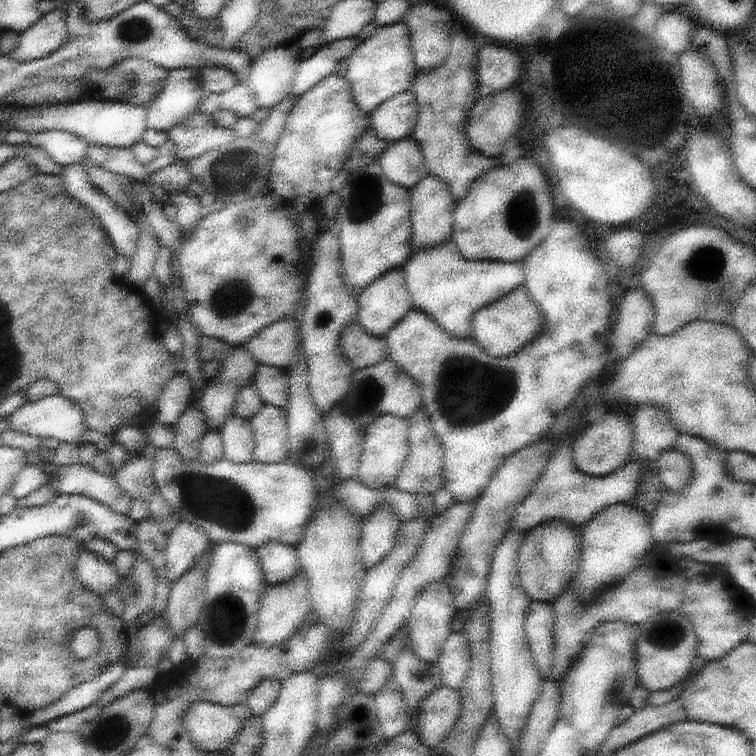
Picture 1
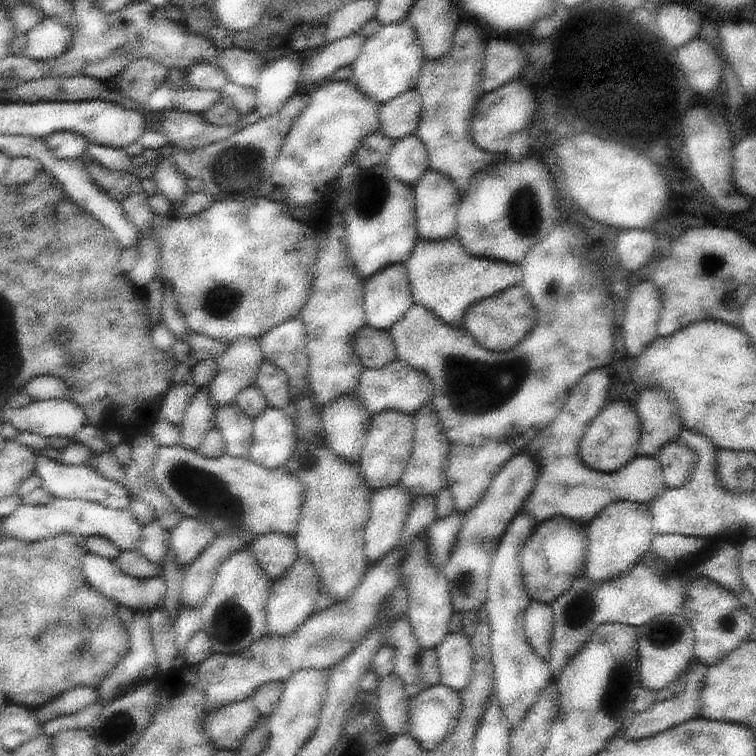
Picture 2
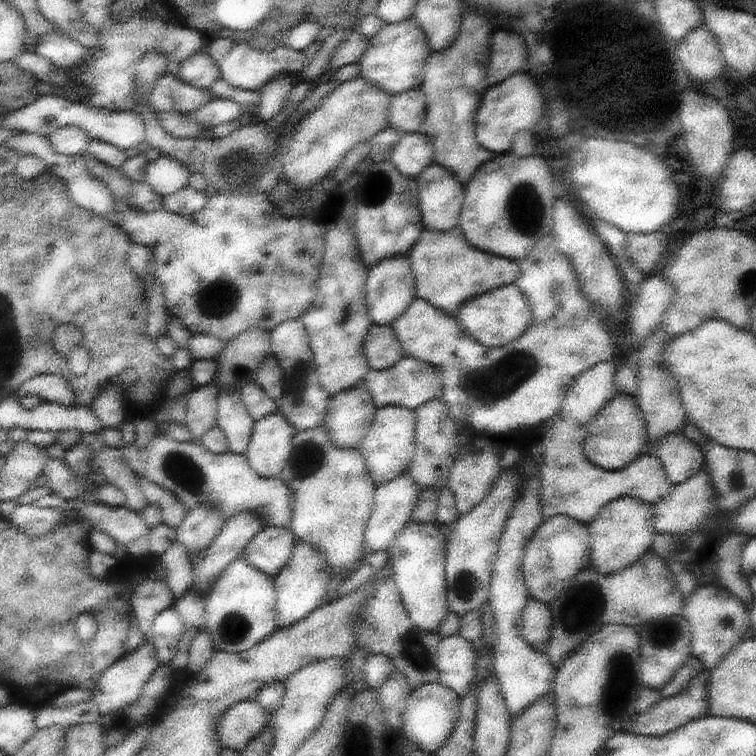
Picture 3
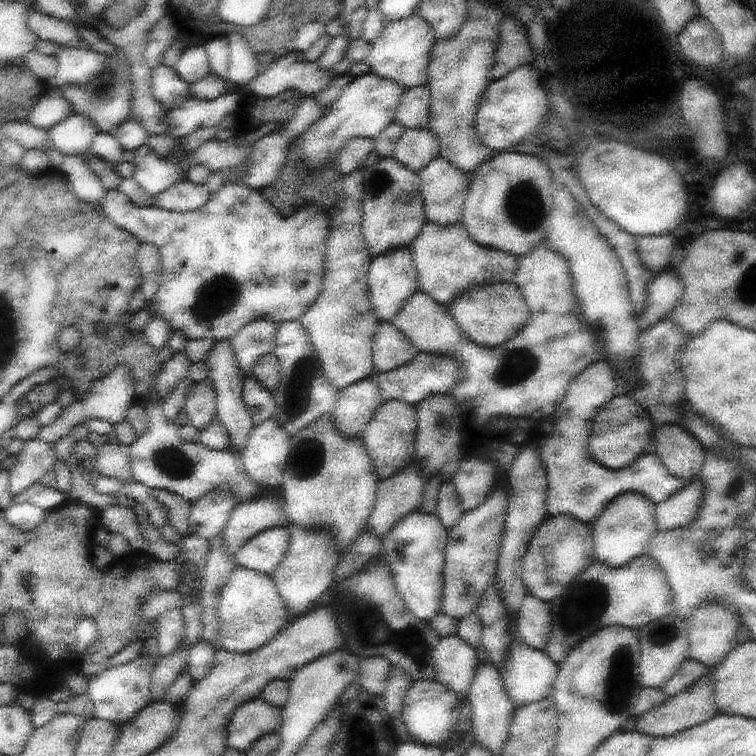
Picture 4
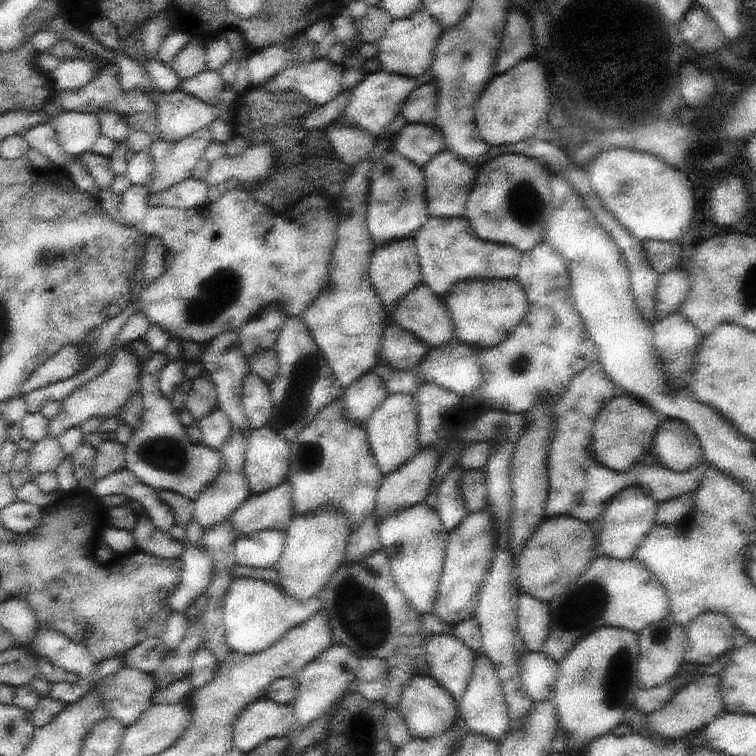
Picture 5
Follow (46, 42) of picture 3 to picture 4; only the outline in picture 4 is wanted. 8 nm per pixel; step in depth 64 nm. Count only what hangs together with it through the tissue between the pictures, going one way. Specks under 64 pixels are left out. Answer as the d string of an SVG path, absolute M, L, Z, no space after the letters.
M61 44L57 48L57 54L53 54L59 62L59 80L65 84L79 84L85 86L93 78L99 76L101 68L109 62L105 54L97 54L93 50L85 50L83 46L73 48L67 44Z

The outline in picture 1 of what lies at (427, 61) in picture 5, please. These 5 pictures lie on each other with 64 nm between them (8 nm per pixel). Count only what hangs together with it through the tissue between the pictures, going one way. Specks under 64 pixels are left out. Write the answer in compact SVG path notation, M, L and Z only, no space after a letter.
M401 22L395 26L379 26L375 36L361 42L357 52L347 60L345 78L353 86L355 102L359 102L367 116L371 116L387 100L393 100L395 96L409 92L415 86L417 78L421 76L417 52L413 50L411 40L413 36L409 22Z

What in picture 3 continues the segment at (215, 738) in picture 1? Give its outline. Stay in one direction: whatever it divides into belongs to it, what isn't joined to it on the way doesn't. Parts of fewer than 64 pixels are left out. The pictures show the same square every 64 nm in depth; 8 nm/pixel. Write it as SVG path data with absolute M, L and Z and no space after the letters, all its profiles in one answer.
M239 702L231 706L219 724L219 736L225 750L243 752L255 736L271 726L273 714L269 714L257 702Z

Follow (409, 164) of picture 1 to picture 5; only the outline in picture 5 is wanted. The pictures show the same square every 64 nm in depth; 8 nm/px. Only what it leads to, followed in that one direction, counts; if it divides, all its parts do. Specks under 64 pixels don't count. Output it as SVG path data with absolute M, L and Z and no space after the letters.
M407 124L393 146L409 162L427 168L431 160L447 150L447 140L441 130L425 124Z

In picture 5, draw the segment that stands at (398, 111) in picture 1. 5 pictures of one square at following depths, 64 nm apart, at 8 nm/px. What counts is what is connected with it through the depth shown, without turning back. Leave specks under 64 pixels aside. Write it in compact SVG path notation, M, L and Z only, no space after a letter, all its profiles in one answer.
M421 84L417 86L403 106L401 114L405 116L407 124L425 124L433 126L437 118L437 96L439 96L439 84Z

